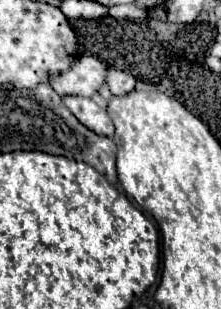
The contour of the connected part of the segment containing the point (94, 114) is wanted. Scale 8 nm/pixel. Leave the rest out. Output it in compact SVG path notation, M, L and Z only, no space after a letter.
M63 96L63 104L77 116L77 120L101 136L113 136L113 122L105 108L97 106L85 96Z

